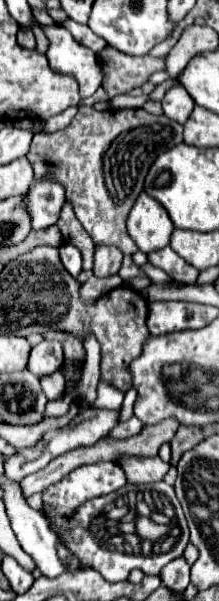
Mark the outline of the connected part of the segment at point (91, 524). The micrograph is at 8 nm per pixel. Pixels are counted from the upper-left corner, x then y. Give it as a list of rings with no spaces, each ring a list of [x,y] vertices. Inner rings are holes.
[[[165,482],[143,484],[143,486],[125,484],[117,492],[87,500],[81,508],[77,508],[77,512],[73,512],[71,518],[59,518],[59,516],[53,518],[51,530],[61,532],[59,534],[61,544],[73,556],[77,556],[77,560],[83,568],[97,570],[109,582],[127,580],[129,572],[135,568],[143,570],[143,574],[159,574],[161,568],[165,564],[169,564],[171,560],[179,558],[183,554],[185,546],[189,544],[189,528],[187,528],[187,520],[183,516],[181,504],[175,496],[173,486],[169,486]],[[139,494],[143,494],[143,498],[147,498],[149,506],[153,504],[153,508],[165,516],[165,522],[163,522],[165,534],[159,540],[149,538],[149,544],[147,544],[147,538],[139,538],[137,528],[135,528]]]

